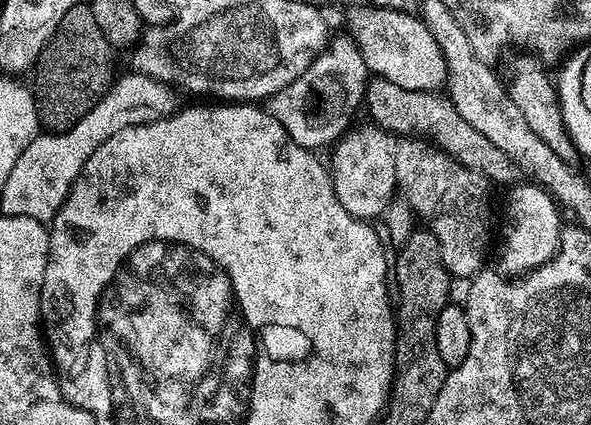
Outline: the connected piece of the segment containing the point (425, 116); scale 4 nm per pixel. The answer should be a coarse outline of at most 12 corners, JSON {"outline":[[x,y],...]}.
{"outline":[[374,77],[364,111],[398,137],[430,139],[491,184],[520,172],[438,91]]}

